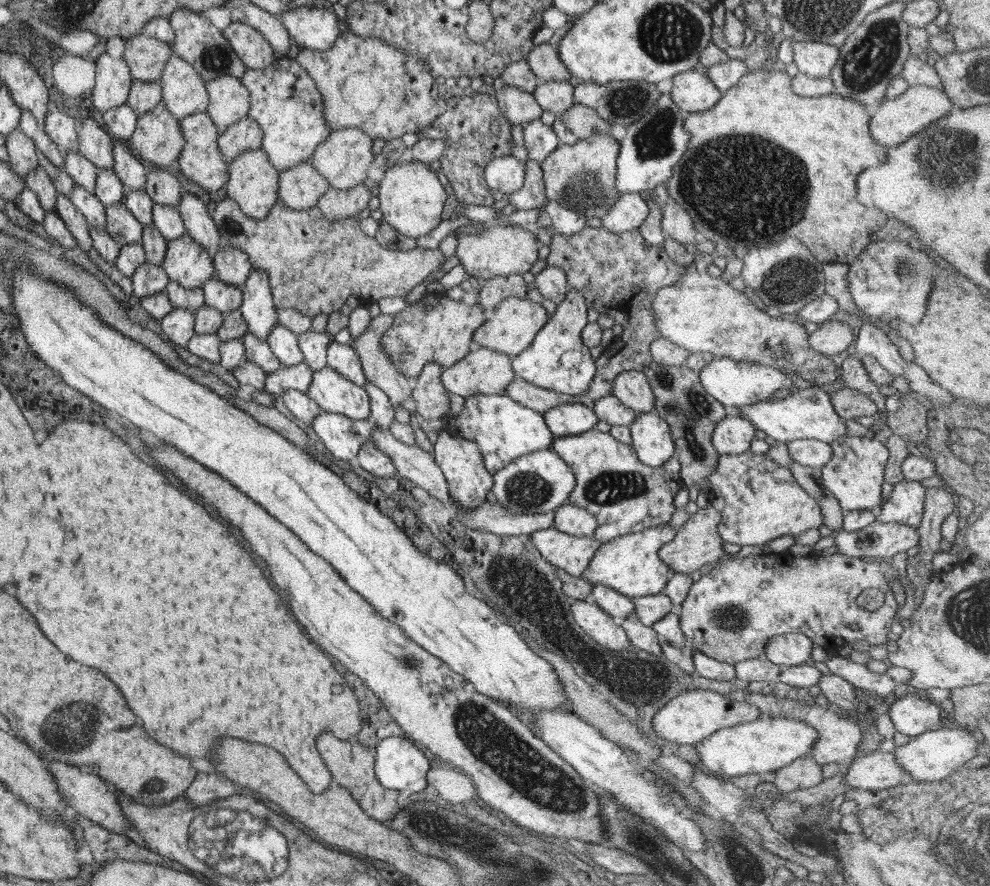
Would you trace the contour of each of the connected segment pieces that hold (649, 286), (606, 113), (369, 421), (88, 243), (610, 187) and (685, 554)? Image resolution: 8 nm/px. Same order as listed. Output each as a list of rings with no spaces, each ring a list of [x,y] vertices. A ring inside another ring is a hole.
[[[586,226],[574,236],[554,233],[546,250],[547,264],[560,266],[567,276],[569,289],[580,291],[588,309],[594,308],[599,314],[606,314],[620,324],[623,332],[605,348],[595,360],[596,372],[588,385],[587,393],[572,396],[540,388],[516,376],[507,386],[505,394],[520,404],[544,414],[548,409],[561,404],[585,402],[591,404],[595,400],[612,394],[616,377],[625,370],[644,370],[652,363],[650,345],[661,336],[655,325],[652,299],[664,287],[678,282],[688,267],[678,265],[670,259],[664,247],[647,245],[638,229],[622,234],[610,232],[603,227]]]
[[[581,81],[573,87],[573,98],[576,102],[593,108],[609,124],[621,124],[625,127],[640,120],[656,104],[660,95],[655,84],[644,81],[612,81],[603,85]]]
[[[319,410],[311,422],[322,444],[336,457],[352,460],[361,450],[372,432],[379,430],[379,424],[372,418],[354,420],[340,413]]]
[[[57,193],[56,210],[62,218],[66,228],[76,239],[78,247],[88,252],[93,247],[93,242],[89,233],[89,227],[84,216],[78,212],[75,204],[65,194]]]
[[[592,133],[588,139],[579,139],[576,144],[559,143],[558,148],[541,163],[545,196],[548,200],[558,202],[575,213],[584,214],[587,219],[602,219],[610,207],[618,201],[619,192],[616,190],[616,168],[619,156],[619,142],[612,135]]]
[[[712,506],[699,508],[698,511],[680,527],[676,536],[658,551],[658,556],[676,573],[690,575],[696,570],[705,570],[725,556],[722,537],[718,532],[721,514]]]

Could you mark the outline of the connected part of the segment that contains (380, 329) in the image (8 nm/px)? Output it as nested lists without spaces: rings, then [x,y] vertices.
[[[382,313],[373,317],[365,331],[350,343],[358,353],[365,378],[389,396],[394,408],[403,405],[413,392],[407,378],[392,364],[381,343],[382,335],[390,328],[395,316]]]

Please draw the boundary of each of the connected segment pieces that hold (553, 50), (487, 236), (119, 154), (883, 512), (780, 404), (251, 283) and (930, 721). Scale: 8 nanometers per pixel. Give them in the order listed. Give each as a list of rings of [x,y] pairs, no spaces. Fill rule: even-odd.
[[[550,43],[536,45],[526,58],[539,82],[571,81],[572,74],[560,60],[557,46]]]
[[[494,225],[480,234],[464,232],[459,236],[455,252],[465,272],[483,282],[496,276],[508,277],[528,272],[543,250],[535,236],[534,232],[522,230],[516,226]]]
[[[114,141],[114,171],[126,192],[145,190],[146,168],[136,160],[126,142]]]
[[[903,478],[894,485],[888,500],[875,511],[876,521],[898,521],[918,528],[924,512],[925,489],[920,481]]]
[[[813,384],[807,389],[791,392],[784,399],[760,401],[749,406],[738,407],[741,417],[749,420],[756,429],[763,430],[766,436],[776,442],[790,443],[794,440],[815,439],[826,443],[845,437],[847,434],[845,421],[834,410],[831,396],[826,385]]]
[[[253,269],[244,284],[241,307],[249,331],[260,340],[267,340],[277,321],[277,307],[269,286],[269,274],[264,269]]]
[[[911,692],[905,697],[890,699],[889,716],[900,734],[915,737],[944,726],[940,710],[926,695]]]

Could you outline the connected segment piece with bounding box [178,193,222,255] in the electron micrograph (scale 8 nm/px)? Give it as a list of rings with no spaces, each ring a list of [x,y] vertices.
[[[192,193],[182,194],[178,212],[187,230],[186,234],[213,255],[221,247],[222,238],[205,204]]]

